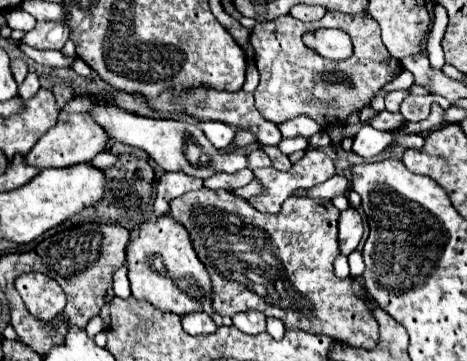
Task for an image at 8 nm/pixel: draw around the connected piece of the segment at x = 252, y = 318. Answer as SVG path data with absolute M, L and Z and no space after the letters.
M256 310L238 312L232 316L232 322L238 330L242 330L246 334L260 334L266 330L266 316L262 312L256 312Z

